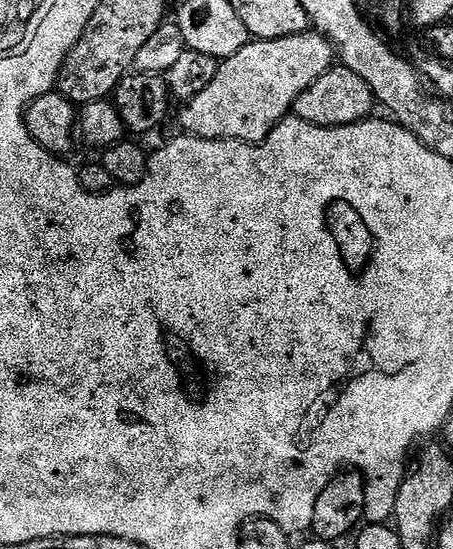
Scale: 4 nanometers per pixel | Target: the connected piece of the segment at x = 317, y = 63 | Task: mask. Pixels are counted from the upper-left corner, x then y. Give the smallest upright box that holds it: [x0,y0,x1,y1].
[180,31,334,141]

